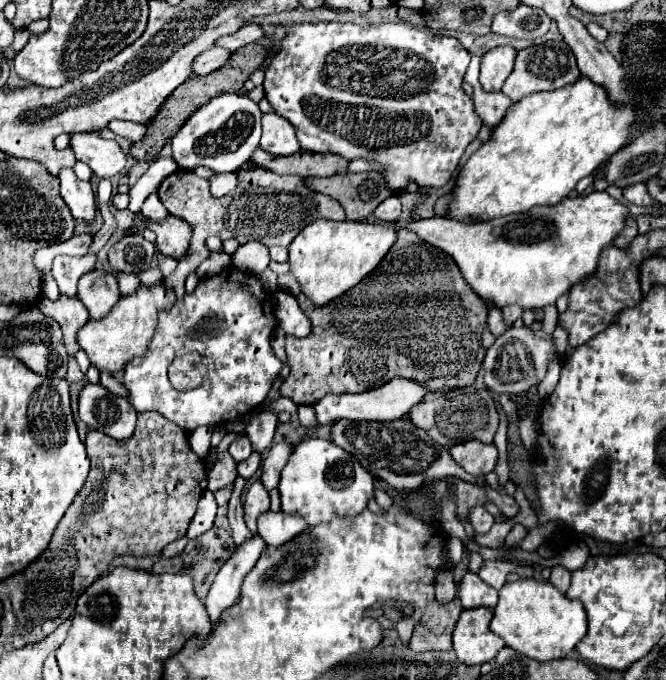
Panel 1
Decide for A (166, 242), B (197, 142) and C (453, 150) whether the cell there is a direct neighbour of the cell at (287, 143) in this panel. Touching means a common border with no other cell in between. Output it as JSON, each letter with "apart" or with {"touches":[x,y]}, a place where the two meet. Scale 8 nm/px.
{"A":"apart","B":{"touches":[261,131]},"C":{"touches":[293,127]}}

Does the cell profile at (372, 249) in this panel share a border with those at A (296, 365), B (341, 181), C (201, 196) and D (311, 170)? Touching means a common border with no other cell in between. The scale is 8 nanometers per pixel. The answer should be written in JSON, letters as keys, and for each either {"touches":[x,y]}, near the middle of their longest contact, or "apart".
{"A":{"touches":[357,283]},"B":{"touches":[358,220]},"C":{"touches":[312,222]},"D":"apart"}

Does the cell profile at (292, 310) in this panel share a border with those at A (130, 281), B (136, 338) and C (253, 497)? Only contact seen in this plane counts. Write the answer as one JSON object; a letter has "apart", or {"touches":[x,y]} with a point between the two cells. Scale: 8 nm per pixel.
{"A":"apart","B":"apart","C":"apart"}

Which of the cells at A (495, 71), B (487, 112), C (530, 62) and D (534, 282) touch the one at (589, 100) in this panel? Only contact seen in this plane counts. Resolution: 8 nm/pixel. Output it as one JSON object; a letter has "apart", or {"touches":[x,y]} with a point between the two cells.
{"A":"apart","B":{"touches":[503,116]},"C":{"touches":[547,90]},"D":{"touches":[505,215]}}

